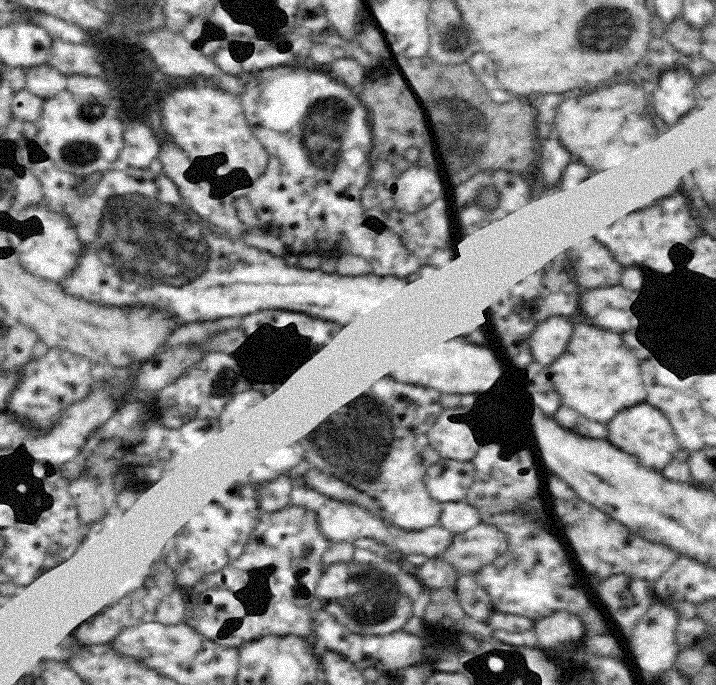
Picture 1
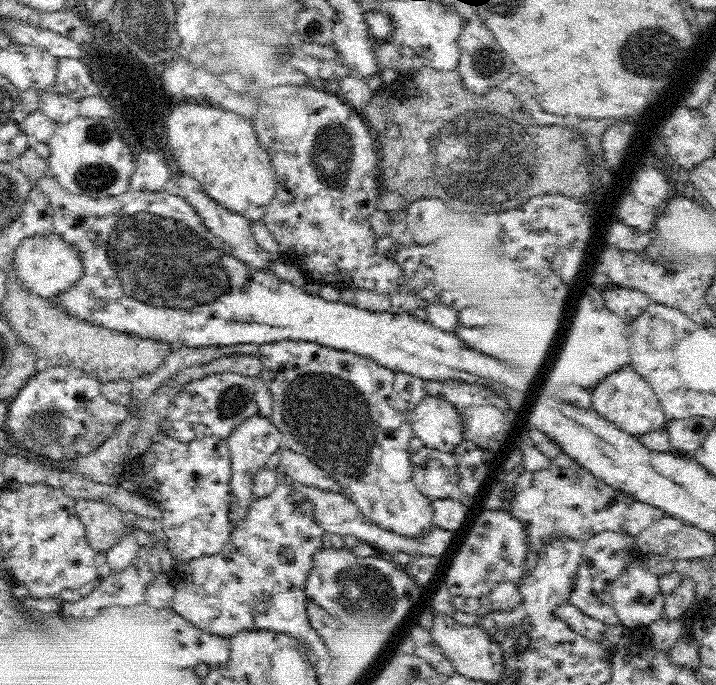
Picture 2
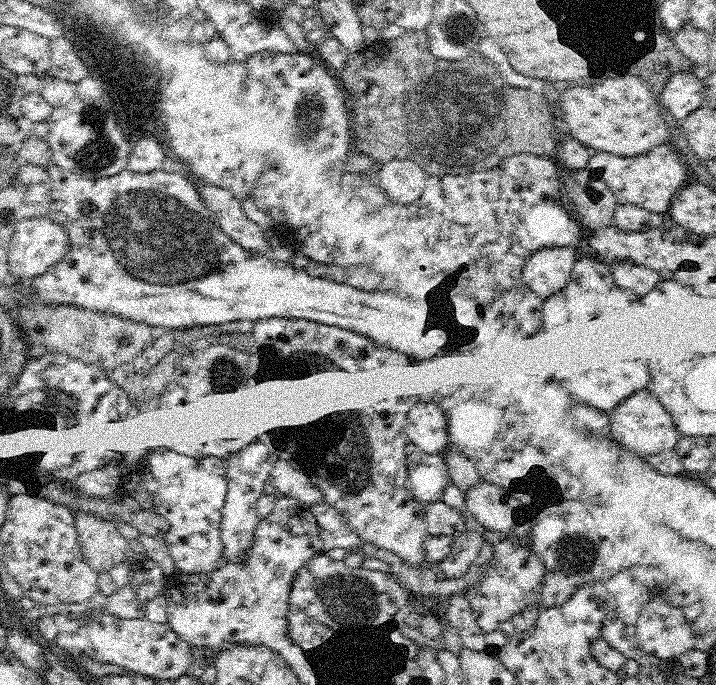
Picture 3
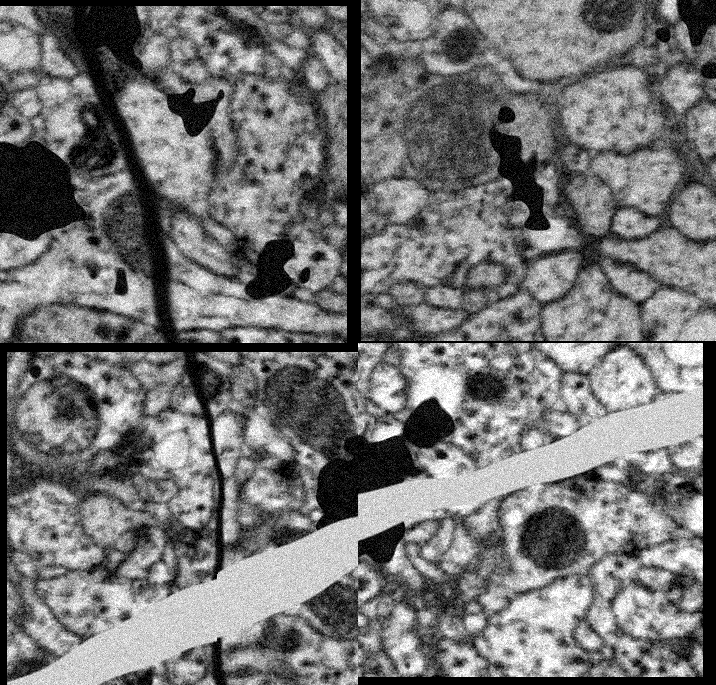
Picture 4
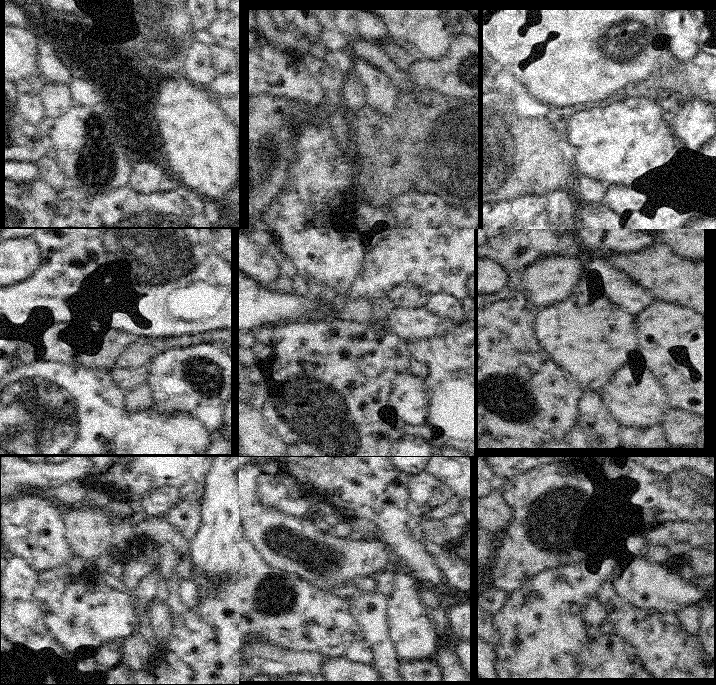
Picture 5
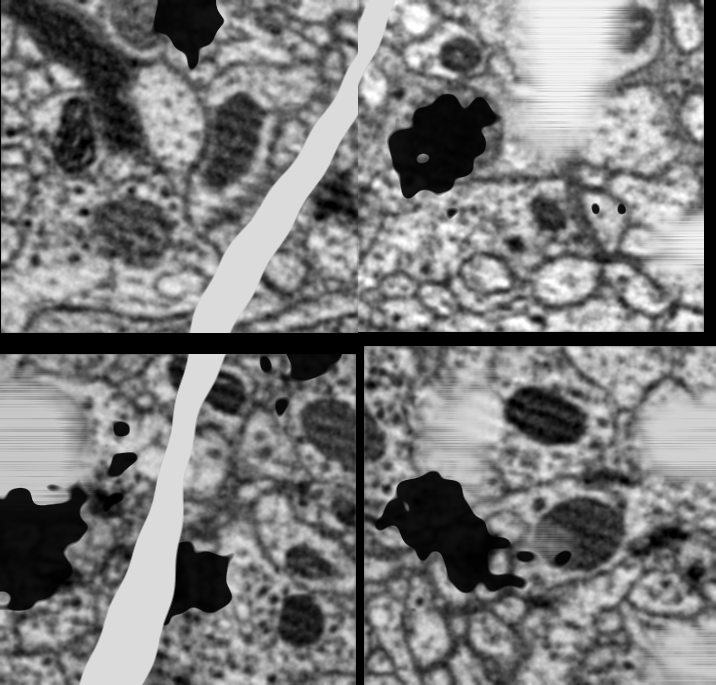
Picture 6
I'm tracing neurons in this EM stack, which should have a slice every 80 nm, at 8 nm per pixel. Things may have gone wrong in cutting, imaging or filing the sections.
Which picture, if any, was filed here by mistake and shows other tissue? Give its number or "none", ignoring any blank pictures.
none

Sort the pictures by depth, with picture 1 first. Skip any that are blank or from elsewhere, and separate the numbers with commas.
1, 2, 3, 4, 5, 6

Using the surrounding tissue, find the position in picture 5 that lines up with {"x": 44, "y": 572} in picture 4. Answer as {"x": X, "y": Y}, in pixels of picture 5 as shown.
{"x": 34, "y": 581}

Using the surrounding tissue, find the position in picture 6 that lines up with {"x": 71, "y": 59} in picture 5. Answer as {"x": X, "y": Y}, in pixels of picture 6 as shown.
{"x": 53, "y": 46}

